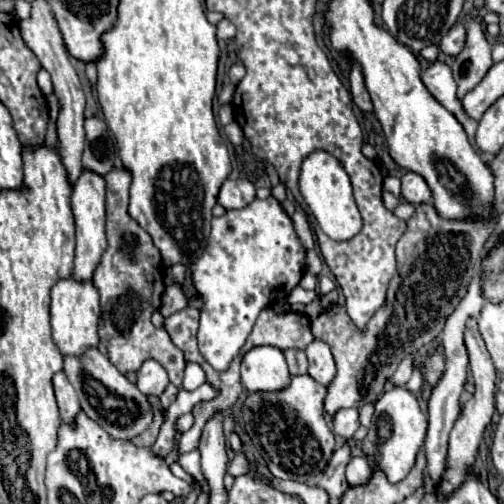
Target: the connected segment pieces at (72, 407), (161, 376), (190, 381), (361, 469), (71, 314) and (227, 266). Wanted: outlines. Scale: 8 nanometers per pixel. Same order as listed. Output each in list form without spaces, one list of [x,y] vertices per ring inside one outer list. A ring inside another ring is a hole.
[[[58,372],[52,382],[54,382],[54,392],[56,392],[62,422],[74,422],[76,414],[80,412],[80,404],[78,404],[78,398],[76,398],[72,384],[68,382],[64,372]]]
[[[156,360],[144,362],[142,368],[138,370],[136,386],[146,396],[162,396],[162,392],[166,390],[168,384],[170,384],[168,374],[166,374],[166,370]]]
[[[188,362],[188,364],[186,364],[186,372],[184,372],[184,384],[182,384],[182,388],[184,388],[184,390],[196,390],[196,388],[200,388],[204,382],[206,382],[204,370],[202,370],[198,364]]]
[[[362,456],[352,458],[352,462],[346,468],[346,480],[350,482],[350,486],[366,484],[370,480],[370,476],[372,476],[372,470],[370,470],[366,458],[362,458]]]
[[[74,278],[60,280],[52,288],[52,340],[62,352],[62,356],[80,356],[88,348],[96,348],[98,338],[98,320],[100,320],[100,298],[92,282],[76,282]]]
[[[270,196],[266,200],[254,200],[246,208],[228,210],[224,216],[212,220],[210,242],[198,262],[192,264],[192,280],[200,296],[204,298],[204,306],[200,310],[200,330],[198,330],[198,346],[204,360],[218,372],[228,370],[232,358],[244,346],[252,326],[262,308],[270,306],[272,302],[284,298],[302,278],[304,274],[304,256],[306,250],[302,248],[294,224],[290,216],[282,210],[280,202]]]

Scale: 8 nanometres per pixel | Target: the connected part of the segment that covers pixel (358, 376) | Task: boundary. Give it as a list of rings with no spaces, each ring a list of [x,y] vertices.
[[[420,204],[408,220],[408,230],[396,246],[398,272],[390,282],[386,304],[372,316],[366,332],[360,332],[342,304],[326,308],[312,320],[312,334],[330,346],[336,360],[336,376],[328,386],[324,408],[336,414],[340,408],[376,402],[384,392],[386,378],[392,376],[406,354],[418,354],[442,334],[446,318],[456,310],[460,298],[474,278],[480,252],[496,220],[444,220],[432,204]]]

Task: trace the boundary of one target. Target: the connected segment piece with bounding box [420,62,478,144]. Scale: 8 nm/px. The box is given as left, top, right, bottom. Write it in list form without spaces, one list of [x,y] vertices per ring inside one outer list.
[[[432,62],[426,70],[422,70],[420,74],[424,86],[428,88],[428,92],[448,110],[456,116],[456,120],[464,126],[470,142],[474,144],[474,134],[476,134],[476,126],[478,122],[474,118],[468,118],[468,114],[464,114],[464,108],[460,104],[460,100],[456,98],[456,82],[452,78],[452,70],[448,64],[444,62]]]

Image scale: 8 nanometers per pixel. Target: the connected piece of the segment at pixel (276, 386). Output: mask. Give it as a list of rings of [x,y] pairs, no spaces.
[[[256,346],[242,358],[242,384],[248,392],[284,390],[290,378],[284,352],[274,346]]]

